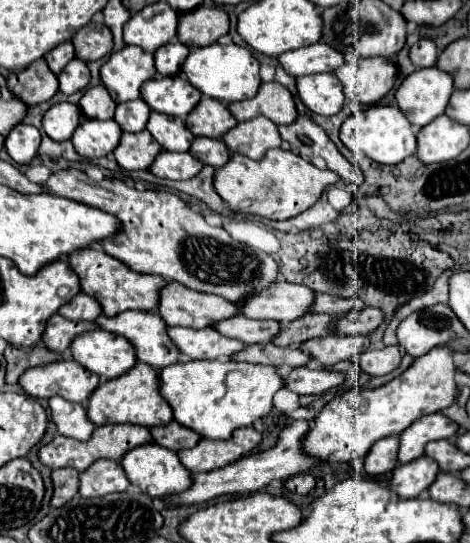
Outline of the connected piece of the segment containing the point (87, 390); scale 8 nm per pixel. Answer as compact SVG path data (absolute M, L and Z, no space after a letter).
M73 359L33 367L19 379L23 391L35 399L51 399L59 395L73 403L83 403L99 387L99 377Z

